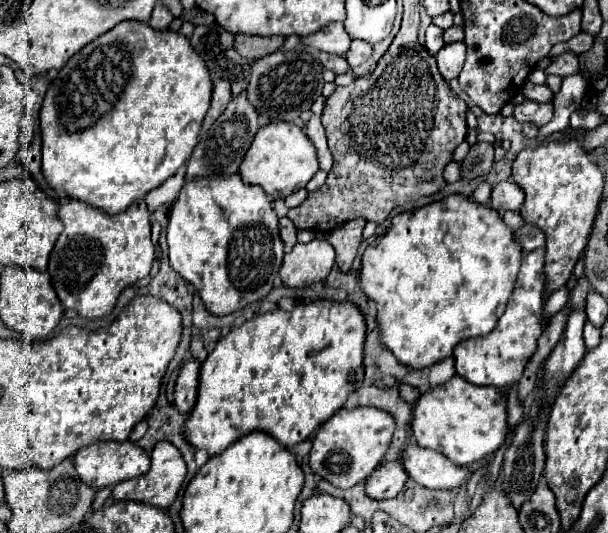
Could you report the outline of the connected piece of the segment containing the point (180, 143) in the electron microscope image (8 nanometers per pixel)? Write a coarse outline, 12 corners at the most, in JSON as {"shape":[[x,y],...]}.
{"shape":[[120,22],[40,108],[48,186],[124,212],[188,160],[212,80]]}

